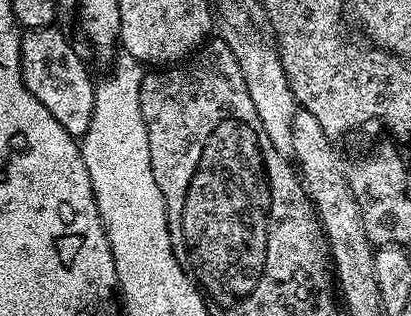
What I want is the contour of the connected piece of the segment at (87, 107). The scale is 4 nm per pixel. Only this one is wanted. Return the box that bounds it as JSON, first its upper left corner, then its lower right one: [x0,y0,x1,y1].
[19,25,96,136]

